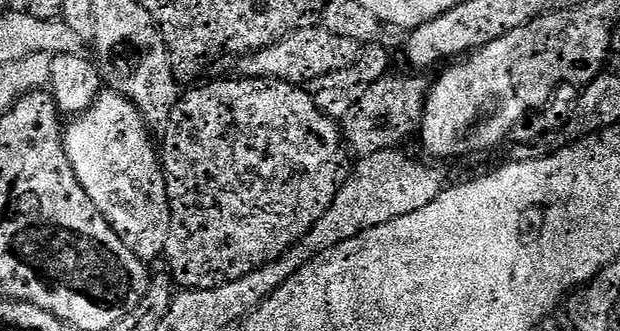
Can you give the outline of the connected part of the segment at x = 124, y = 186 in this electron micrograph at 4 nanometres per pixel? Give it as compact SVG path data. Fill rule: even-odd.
M108 90L97 96L85 112L77 115L73 124L63 129L64 152L75 179L84 187L87 199L96 205L99 215L108 219L108 225L122 238L122 242L140 260L151 262L165 251L165 240L171 226L171 210L168 205L168 187L164 181L158 152L152 149L152 140L144 130L139 112L126 97Z

